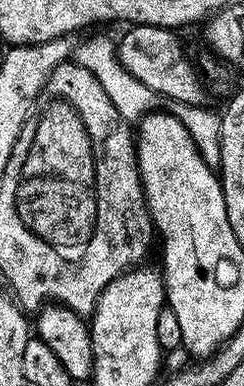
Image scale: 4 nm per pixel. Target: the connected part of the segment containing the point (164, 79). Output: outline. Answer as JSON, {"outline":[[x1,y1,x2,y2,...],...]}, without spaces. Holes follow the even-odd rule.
{"outline":[[136,24,126,29,123,37,118,37,119,61,137,82,145,82,149,90,158,92,160,97,176,100,182,104,203,104,203,84,200,73,191,65,183,44,170,28],[200,80,200,81,199,81],[203,83,203,84,202,84]]}

